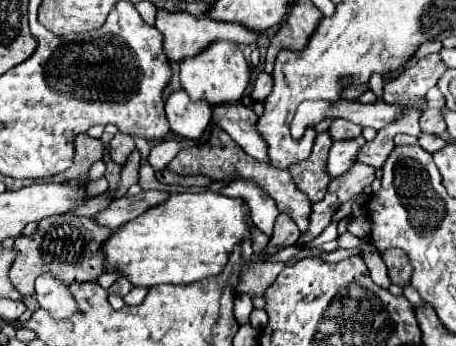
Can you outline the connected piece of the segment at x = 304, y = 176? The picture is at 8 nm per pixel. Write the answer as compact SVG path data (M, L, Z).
M328 132L318 134L310 158L306 158L304 162L298 162L296 166L288 168L288 172L292 174L296 186L312 202L320 202L324 198L326 186L330 182L330 176L326 174L326 158L328 158L330 146L332 146L332 140L330 140Z

